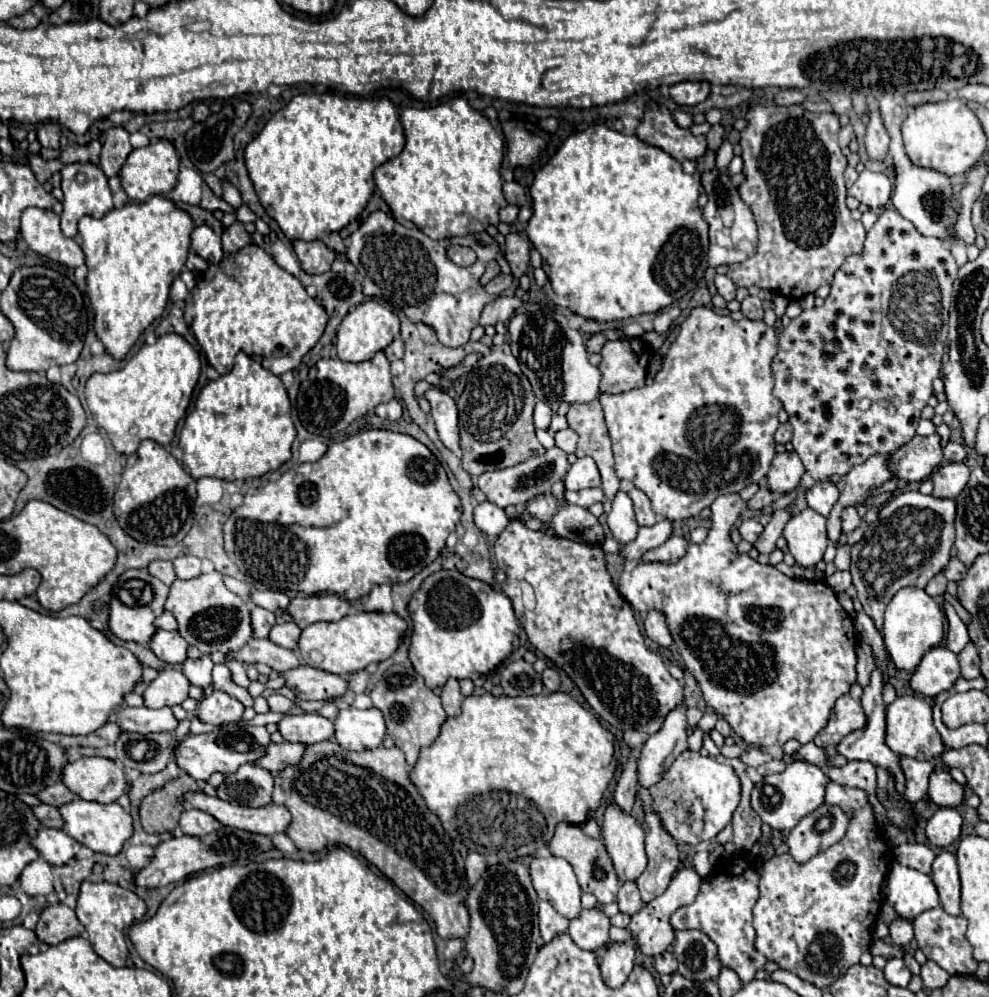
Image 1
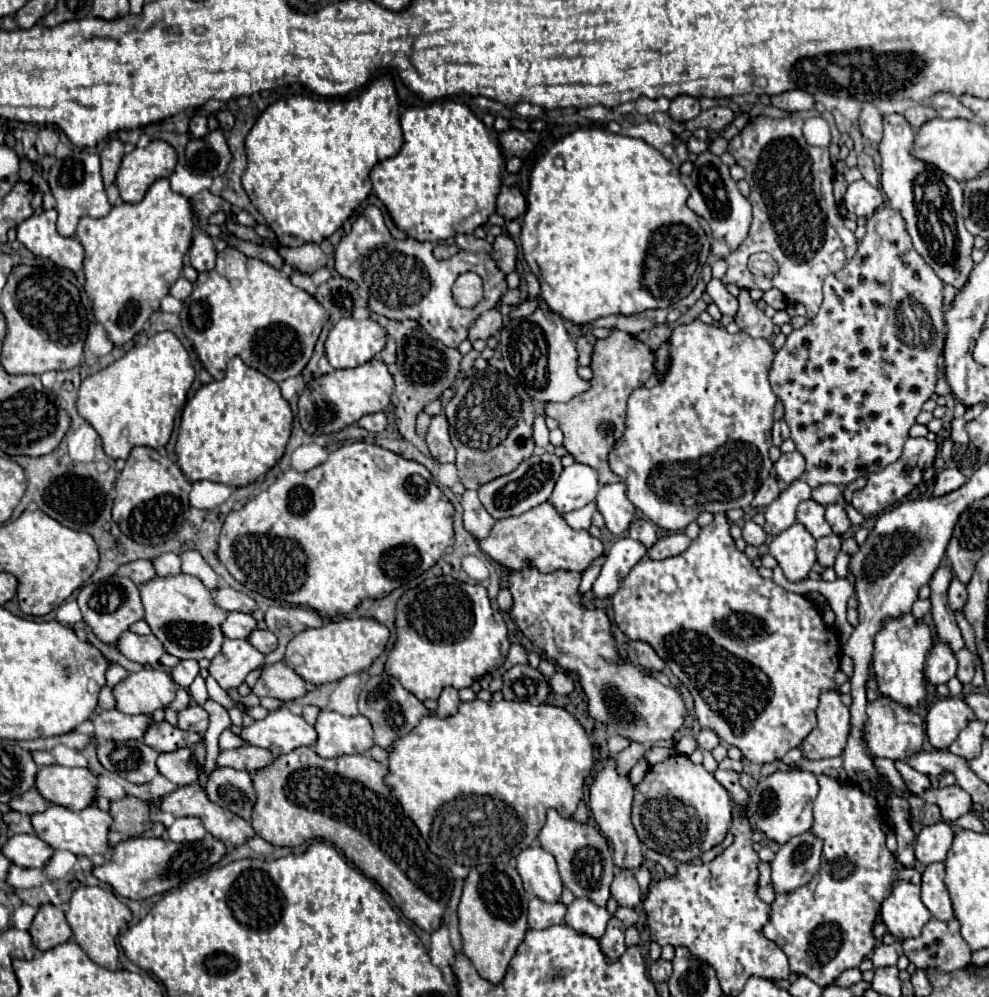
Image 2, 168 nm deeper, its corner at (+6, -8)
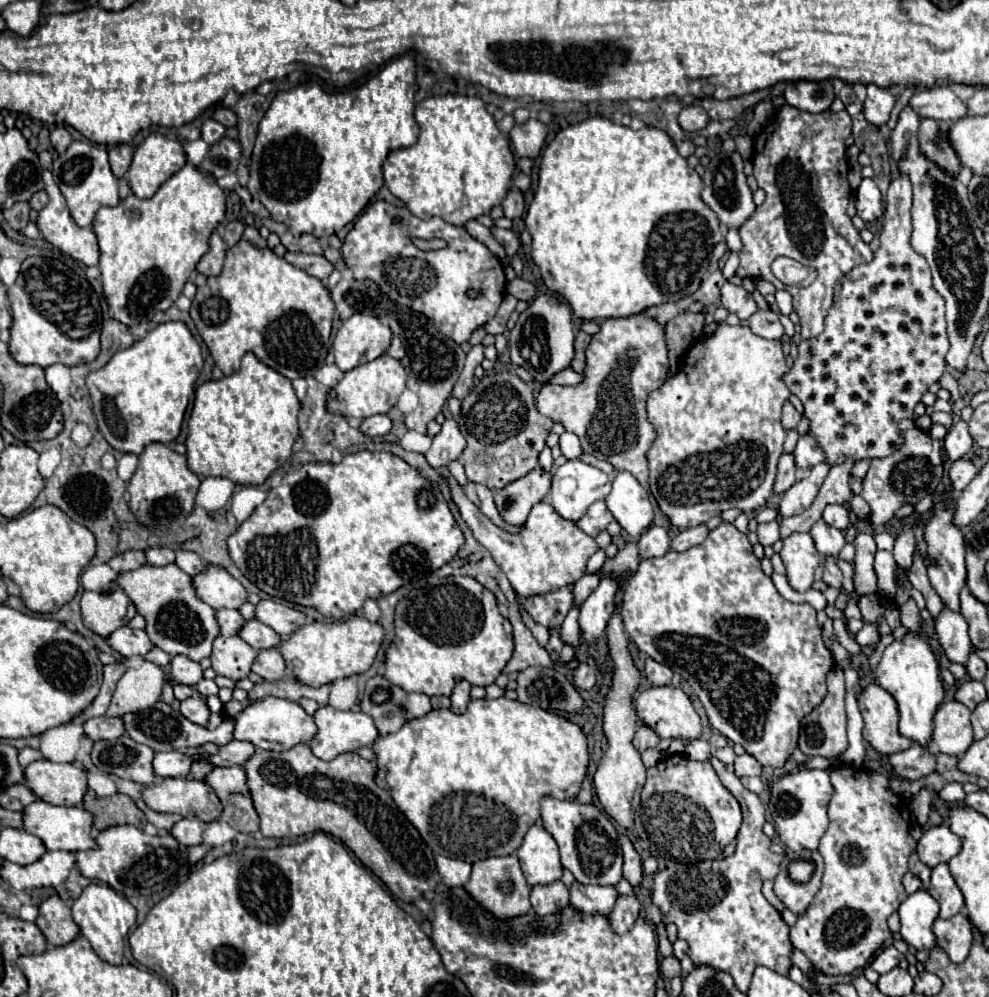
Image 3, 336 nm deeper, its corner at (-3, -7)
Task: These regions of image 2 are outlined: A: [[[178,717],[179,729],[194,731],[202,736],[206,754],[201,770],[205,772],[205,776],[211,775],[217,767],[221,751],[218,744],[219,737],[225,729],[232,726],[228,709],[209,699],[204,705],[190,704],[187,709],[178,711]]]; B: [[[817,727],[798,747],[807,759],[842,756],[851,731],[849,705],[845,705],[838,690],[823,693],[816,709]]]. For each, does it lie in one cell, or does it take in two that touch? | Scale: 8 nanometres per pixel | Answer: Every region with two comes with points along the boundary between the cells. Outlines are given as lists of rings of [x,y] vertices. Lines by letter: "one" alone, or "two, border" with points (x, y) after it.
A: two, border (202, 705), (208, 714), (208, 726), (201, 735)
B: one

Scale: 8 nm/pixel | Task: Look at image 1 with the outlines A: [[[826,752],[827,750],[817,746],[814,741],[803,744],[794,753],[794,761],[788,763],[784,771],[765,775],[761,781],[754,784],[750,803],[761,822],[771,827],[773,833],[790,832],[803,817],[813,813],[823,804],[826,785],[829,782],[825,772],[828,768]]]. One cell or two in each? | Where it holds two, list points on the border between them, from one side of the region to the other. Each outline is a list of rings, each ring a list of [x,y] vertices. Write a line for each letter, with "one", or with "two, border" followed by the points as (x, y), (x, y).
A: two, border (795, 759), (813, 762), (824, 769)

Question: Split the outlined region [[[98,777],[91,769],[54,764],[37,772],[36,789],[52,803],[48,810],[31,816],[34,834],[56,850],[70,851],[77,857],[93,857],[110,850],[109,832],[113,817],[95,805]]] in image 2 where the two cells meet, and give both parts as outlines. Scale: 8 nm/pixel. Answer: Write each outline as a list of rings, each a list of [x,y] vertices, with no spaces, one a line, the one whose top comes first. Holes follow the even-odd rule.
[[[54,764],[38,770],[36,789],[54,805],[81,811],[95,804],[98,781],[91,769]]]
[[[51,804],[43,813],[31,816],[31,820],[34,834],[56,850],[70,851],[81,858],[93,857],[93,855],[107,853],[110,850],[109,832],[113,817],[95,804],[81,811],[73,811],[62,805]]]

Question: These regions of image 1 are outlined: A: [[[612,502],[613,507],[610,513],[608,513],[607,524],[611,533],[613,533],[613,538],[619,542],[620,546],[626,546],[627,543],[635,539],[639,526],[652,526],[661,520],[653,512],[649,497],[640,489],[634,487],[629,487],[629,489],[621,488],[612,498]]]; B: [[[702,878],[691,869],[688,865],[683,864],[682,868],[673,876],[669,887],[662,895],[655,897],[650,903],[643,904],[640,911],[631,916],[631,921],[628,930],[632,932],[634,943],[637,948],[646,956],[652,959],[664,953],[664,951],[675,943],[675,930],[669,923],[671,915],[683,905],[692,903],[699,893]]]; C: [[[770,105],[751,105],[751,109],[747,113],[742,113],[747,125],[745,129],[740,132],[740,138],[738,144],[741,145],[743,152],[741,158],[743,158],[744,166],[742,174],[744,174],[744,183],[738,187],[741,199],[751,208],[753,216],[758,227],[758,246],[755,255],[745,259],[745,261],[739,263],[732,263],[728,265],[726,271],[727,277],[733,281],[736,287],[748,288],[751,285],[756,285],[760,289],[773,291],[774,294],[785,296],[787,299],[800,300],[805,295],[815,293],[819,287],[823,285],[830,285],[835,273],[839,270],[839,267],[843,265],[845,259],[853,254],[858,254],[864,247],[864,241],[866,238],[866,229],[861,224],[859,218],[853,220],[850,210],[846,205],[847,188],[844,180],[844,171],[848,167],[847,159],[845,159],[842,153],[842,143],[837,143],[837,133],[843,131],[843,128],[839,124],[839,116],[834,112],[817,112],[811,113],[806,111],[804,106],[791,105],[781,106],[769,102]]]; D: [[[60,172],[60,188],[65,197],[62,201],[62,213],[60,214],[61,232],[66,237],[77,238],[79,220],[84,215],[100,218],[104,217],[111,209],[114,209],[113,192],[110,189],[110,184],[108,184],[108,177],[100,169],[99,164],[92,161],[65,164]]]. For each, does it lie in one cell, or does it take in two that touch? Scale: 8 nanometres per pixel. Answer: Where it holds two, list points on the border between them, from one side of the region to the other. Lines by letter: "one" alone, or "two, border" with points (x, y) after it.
A: two, border (627, 489), (628, 496), (633, 503), (635, 520), (639, 525)
B: one
C: one
D: one

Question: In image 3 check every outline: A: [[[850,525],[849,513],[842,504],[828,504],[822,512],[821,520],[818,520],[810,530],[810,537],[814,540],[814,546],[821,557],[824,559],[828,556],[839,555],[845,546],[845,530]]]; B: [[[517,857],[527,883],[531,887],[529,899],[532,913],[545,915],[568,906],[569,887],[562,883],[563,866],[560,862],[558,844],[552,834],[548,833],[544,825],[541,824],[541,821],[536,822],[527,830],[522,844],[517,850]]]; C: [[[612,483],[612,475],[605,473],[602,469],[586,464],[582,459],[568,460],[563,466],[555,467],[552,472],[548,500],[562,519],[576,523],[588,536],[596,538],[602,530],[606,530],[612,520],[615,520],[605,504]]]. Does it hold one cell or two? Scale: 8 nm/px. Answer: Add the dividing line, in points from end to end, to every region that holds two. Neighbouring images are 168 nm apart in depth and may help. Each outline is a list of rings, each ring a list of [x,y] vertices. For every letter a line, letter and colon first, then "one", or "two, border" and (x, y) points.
A: two, border (821, 520), (833, 527), (844, 531)
B: two, border (561, 879), (536, 883), (530, 886)
C: two, border (604, 500), (598, 499), (595, 501), (576, 522)

